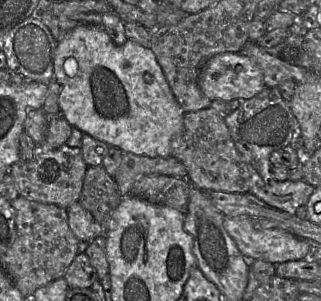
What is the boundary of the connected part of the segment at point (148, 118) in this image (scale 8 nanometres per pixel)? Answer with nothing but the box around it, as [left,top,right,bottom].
[54,23,185,157]

